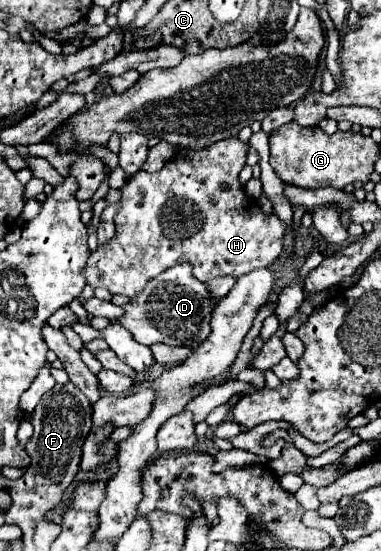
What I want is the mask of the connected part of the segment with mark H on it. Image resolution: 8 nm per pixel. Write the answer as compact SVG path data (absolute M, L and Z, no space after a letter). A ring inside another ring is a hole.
M233 136L215 142L209 146L209 150L193 150L193 154L177 148L177 154L159 172L137 172L131 176L121 188L119 210L113 218L115 236L107 244L99 244L85 264L83 274L87 284L93 288L107 288L111 294L125 294L133 298L151 278L165 272L169 266L175 266L177 262L193 264L193 276L199 282L209 282L217 276L239 278L257 268L271 266L283 250L285 222L281 222L275 214L261 214L257 202L247 196L245 188L241 186L239 172L245 166L247 152L249 144Z

